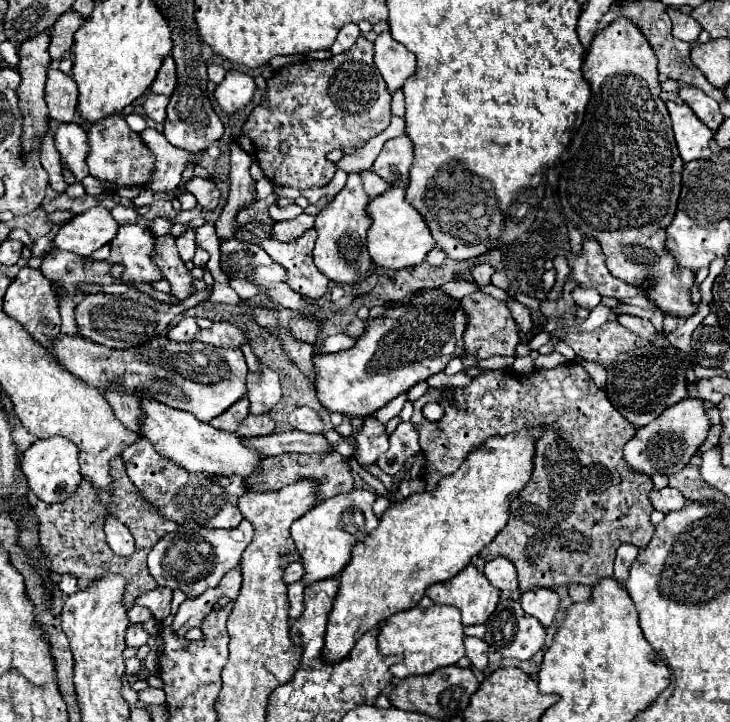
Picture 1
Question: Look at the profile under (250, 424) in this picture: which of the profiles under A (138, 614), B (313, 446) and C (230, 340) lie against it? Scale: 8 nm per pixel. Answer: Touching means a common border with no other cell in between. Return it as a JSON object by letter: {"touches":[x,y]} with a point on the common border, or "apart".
{"A":"apart","B":{"touches":[258,436]},"C":"apart"}

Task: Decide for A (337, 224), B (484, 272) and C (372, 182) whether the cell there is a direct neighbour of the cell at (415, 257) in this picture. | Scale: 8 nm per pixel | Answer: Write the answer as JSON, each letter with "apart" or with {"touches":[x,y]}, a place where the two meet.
{"A":{"touches":[367,233]},"B":"apart","C":{"touches":[382,194]}}

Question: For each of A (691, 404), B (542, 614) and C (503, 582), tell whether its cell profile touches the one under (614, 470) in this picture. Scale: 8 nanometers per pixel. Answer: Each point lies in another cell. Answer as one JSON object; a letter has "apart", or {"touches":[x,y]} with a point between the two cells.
{"A":{"touches":[627,461]},"B":{"touches":[535,588]},"C":{"touches":[513,566]}}

